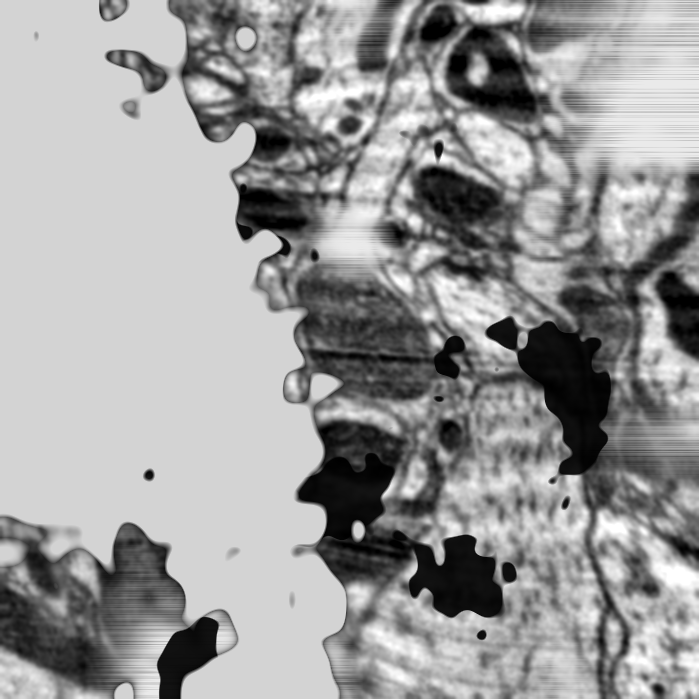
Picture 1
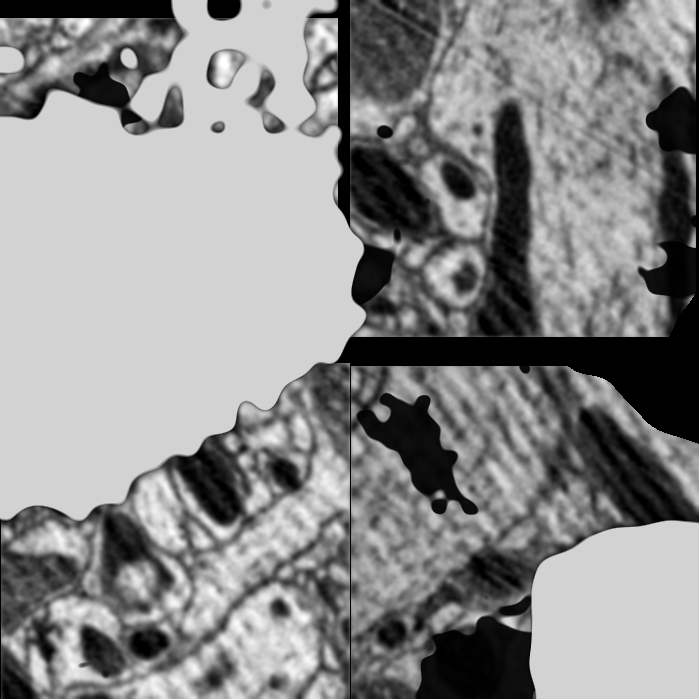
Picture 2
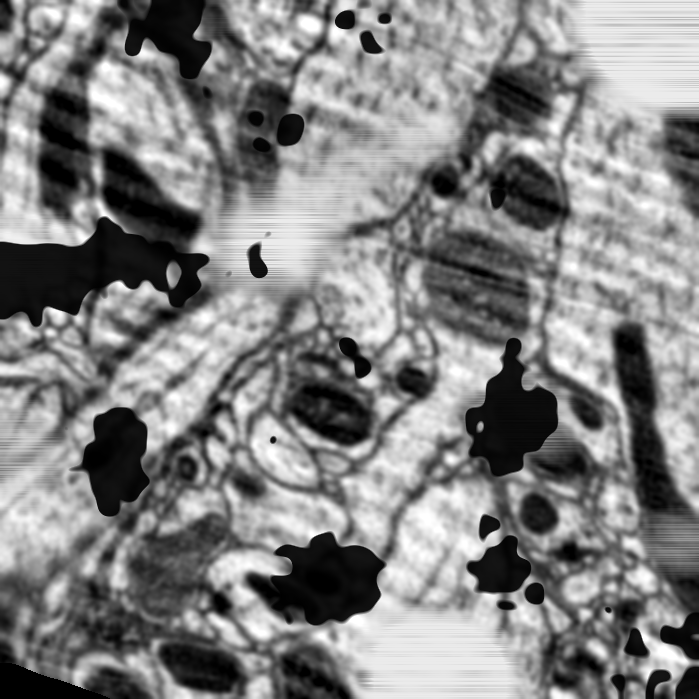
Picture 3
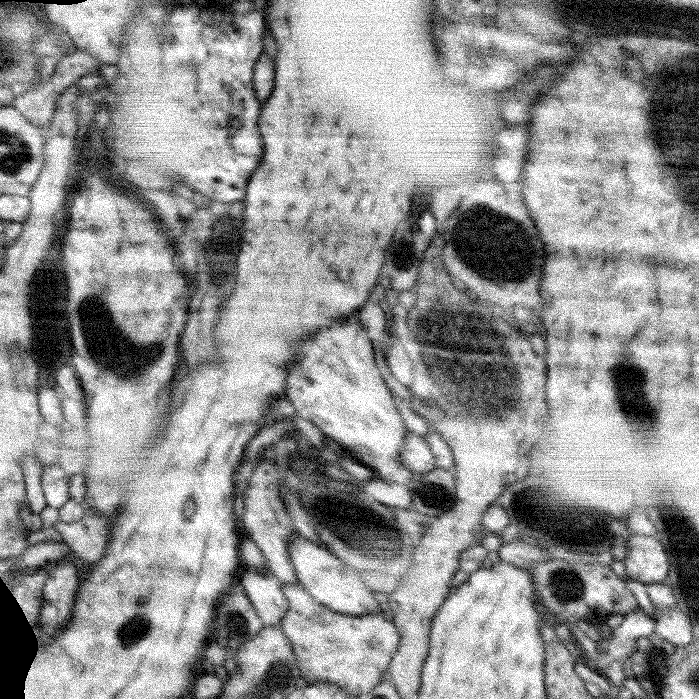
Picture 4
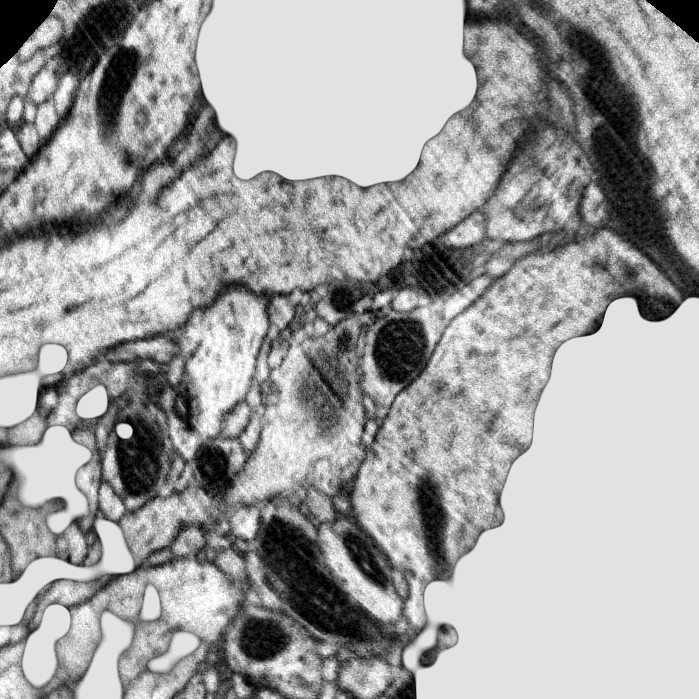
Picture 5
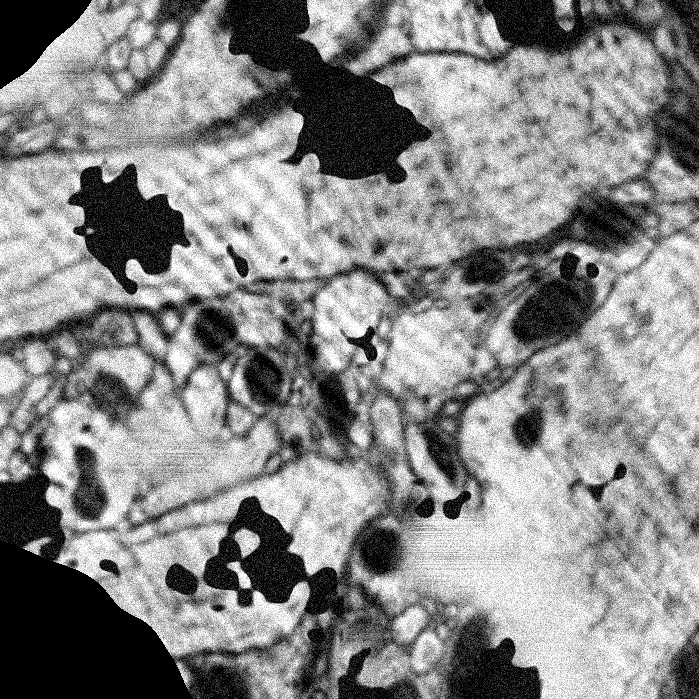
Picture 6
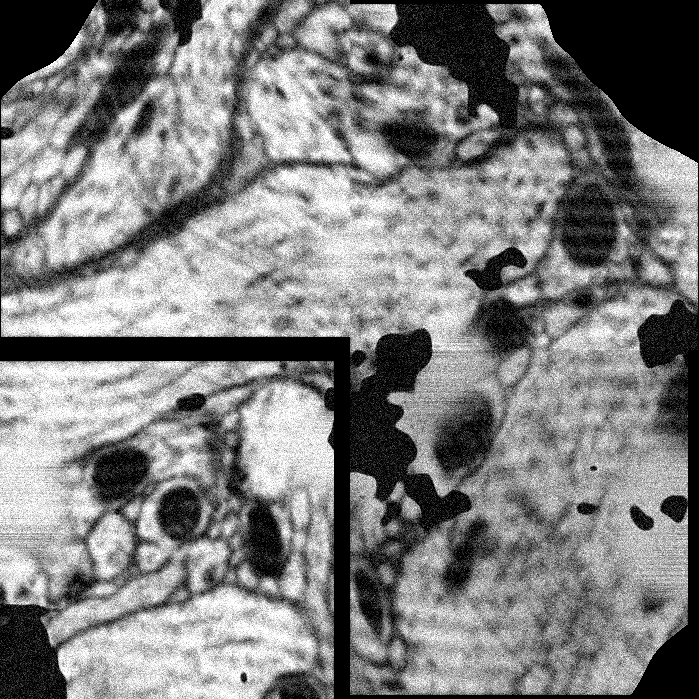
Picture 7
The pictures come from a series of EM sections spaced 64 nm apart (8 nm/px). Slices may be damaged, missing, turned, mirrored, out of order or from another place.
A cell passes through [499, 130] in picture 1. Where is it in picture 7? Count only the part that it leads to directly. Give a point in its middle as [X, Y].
[112, 547]

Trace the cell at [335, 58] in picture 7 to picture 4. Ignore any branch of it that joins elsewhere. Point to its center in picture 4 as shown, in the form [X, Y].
[141, 59]

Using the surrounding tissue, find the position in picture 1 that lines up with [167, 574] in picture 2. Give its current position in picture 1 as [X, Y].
[456, 89]

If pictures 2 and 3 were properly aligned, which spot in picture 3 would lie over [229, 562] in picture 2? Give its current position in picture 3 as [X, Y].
[376, 476]

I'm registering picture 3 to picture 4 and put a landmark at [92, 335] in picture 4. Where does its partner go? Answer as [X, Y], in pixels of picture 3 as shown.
[115, 178]

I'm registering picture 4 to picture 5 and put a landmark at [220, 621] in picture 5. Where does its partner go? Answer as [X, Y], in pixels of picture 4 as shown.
[534, 591]

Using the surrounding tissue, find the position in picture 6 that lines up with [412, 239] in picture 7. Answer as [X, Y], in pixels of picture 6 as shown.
[507, 127]

